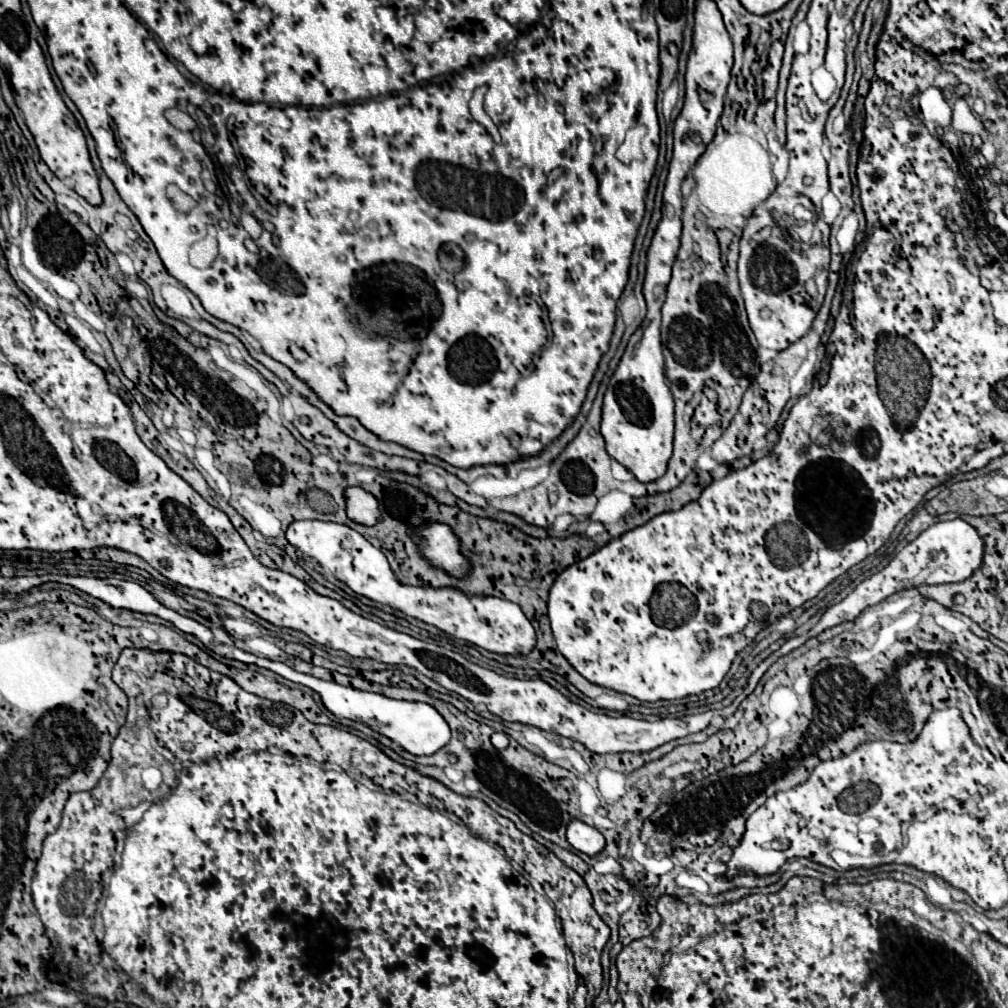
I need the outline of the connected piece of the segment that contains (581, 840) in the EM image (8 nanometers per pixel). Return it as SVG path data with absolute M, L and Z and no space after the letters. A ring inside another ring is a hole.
M580 819L570 821L568 831L566 831L566 839L576 851L580 851L580 853L584 853L588 857L598 855L606 847L606 841L604 841L602 833L598 829L594 829L594 827L582 823Z

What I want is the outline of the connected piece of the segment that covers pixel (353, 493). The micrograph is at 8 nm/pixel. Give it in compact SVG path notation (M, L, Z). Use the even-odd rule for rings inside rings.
M346 487L344 489L344 499L346 499L346 513L348 519L358 523L358 525L376 525L382 521L378 499L368 493L362 487Z

